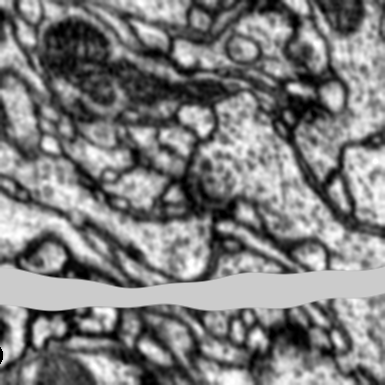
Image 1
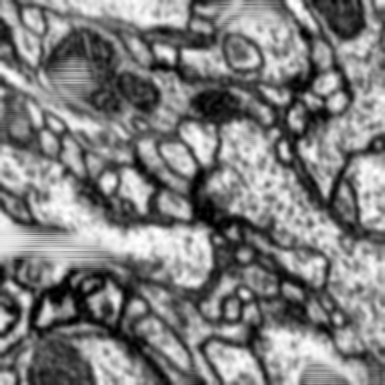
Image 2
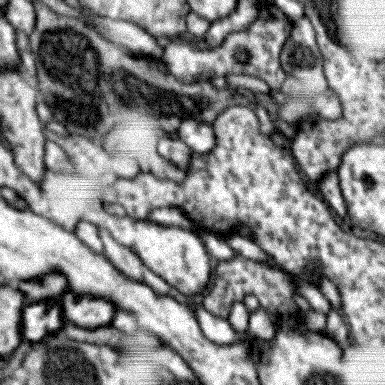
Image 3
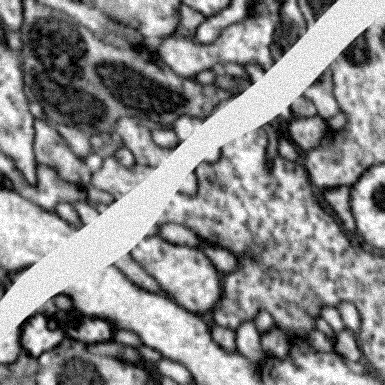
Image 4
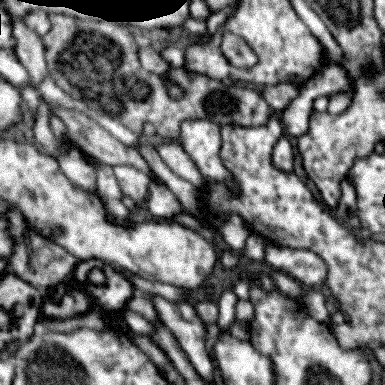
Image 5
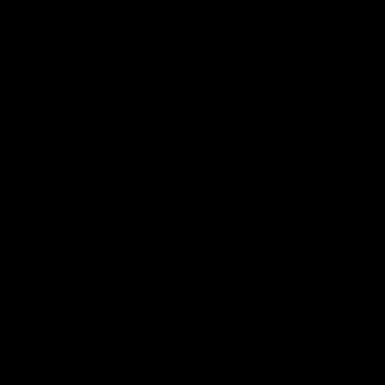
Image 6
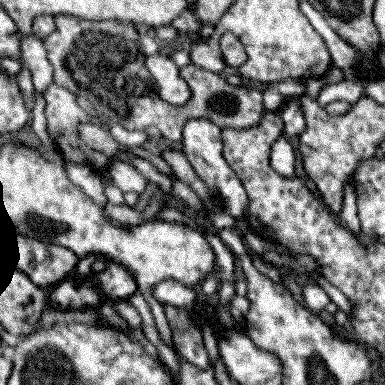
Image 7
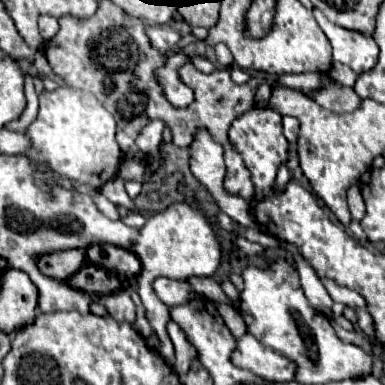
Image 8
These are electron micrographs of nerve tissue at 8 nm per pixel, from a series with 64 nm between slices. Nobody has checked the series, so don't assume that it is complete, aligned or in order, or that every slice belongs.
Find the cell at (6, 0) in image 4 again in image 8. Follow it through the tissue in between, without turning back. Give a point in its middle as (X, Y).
(49, 26)

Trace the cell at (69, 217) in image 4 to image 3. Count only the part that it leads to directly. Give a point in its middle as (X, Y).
(84, 232)

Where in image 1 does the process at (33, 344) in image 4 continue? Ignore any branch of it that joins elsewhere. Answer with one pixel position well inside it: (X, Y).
(47, 326)

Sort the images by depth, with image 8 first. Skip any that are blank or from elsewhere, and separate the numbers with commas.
8, 7, 5, 2, 1, 3, 4

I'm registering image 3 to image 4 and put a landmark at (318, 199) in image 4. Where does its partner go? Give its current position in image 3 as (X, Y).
(304, 181)

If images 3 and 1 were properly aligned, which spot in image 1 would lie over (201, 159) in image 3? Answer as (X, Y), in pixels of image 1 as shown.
(200, 137)

